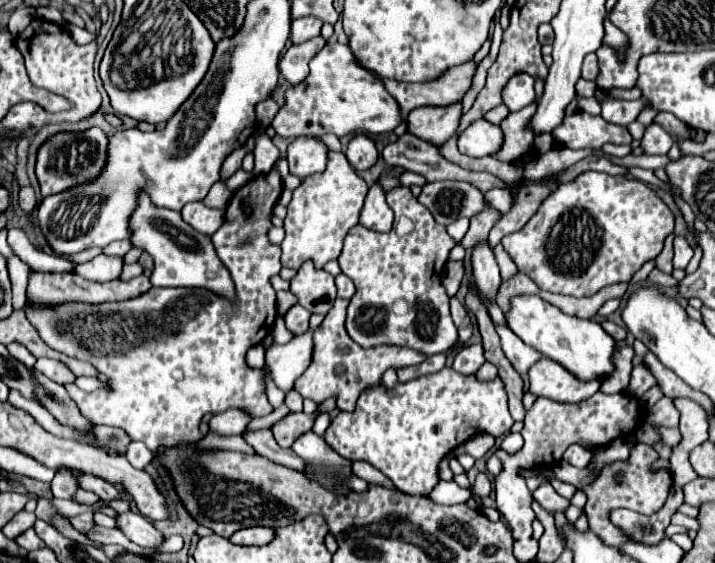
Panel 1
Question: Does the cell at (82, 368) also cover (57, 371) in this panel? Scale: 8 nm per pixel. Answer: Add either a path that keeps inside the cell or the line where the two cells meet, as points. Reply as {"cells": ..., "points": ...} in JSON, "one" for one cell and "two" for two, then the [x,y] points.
{"cells":"two","points":[[58,359],[77,377]]}

